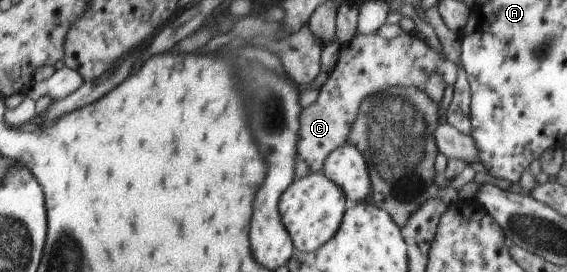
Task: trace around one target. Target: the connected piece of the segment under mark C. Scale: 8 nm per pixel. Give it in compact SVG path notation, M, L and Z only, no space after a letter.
M378 32L371 35L356 34L341 49L339 61L331 71L315 103L311 103L301 111L294 179L321 172L329 153L347 142L359 113L359 105L367 97L397 85L423 89L433 73L441 73L446 85L453 86L457 81L457 72L458 67L453 62L443 59L439 51L428 47L425 41L419 39L413 32L393 39L385 39Z

